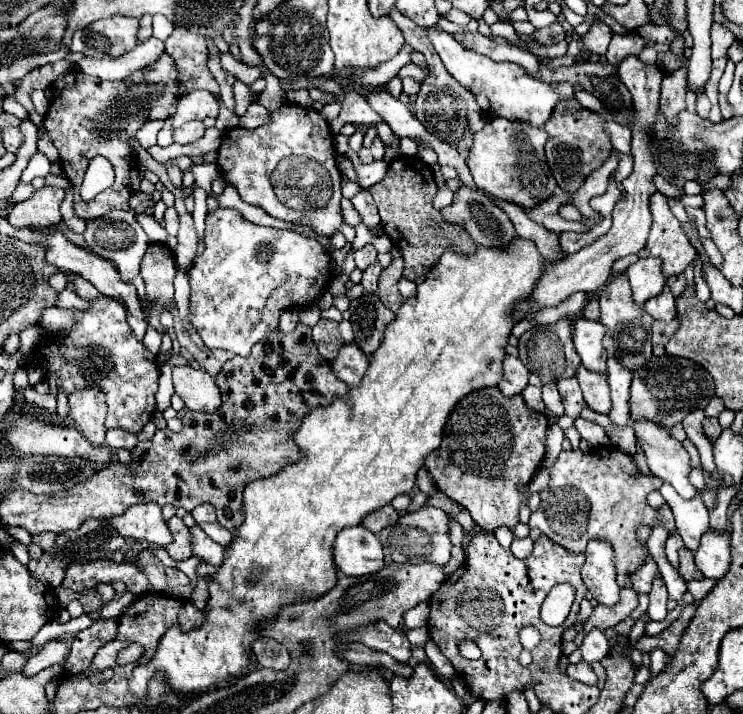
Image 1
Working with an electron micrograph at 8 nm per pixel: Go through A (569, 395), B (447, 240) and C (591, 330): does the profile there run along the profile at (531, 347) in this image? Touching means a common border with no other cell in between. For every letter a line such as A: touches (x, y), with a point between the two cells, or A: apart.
A: touches (565, 377)
B: apart
C: touches (574, 346)

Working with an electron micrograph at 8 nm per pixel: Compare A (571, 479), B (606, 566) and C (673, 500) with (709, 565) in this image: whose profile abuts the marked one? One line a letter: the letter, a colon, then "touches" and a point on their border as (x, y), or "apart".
A: apart
B: apart
C: touches (699, 541)

